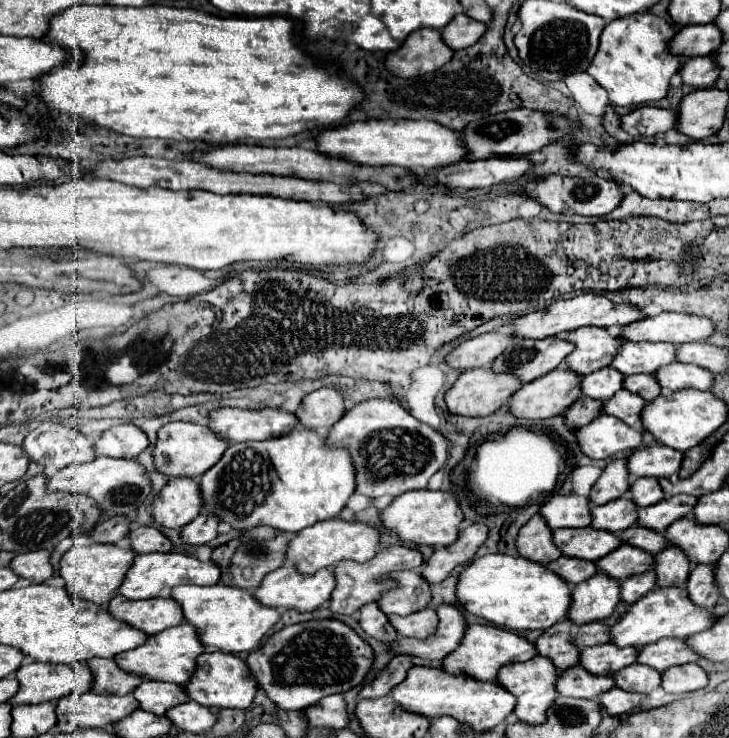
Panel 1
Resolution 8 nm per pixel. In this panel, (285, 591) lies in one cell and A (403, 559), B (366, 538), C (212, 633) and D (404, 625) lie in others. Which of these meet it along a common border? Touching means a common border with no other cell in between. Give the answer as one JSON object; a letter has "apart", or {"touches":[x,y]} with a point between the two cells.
{"A":{"touches":[334,585]},"B":{"touches":[304,572]},"C":{"touches":[263,603]},"D":"apart"}

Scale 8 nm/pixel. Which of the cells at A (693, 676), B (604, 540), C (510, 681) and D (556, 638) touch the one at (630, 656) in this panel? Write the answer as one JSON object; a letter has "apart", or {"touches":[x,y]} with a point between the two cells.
{"A":"apart","B":"apart","C":"apart","D":{"touches":[579,655]}}

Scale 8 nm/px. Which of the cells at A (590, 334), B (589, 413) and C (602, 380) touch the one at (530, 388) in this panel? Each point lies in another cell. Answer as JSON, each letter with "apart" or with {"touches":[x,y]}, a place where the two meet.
{"A":{"touches":[572,369]},"B":{"touches":[572,404]},"C":{"touches":[580,386]}}

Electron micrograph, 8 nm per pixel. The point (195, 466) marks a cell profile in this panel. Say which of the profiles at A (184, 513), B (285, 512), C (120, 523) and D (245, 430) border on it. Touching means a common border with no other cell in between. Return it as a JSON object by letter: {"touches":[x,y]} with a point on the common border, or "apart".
{"A":{"touches":[184,476]},"B":{"touches":[216,462]},"C":"apart","D":{"touches":[218,435]}}

